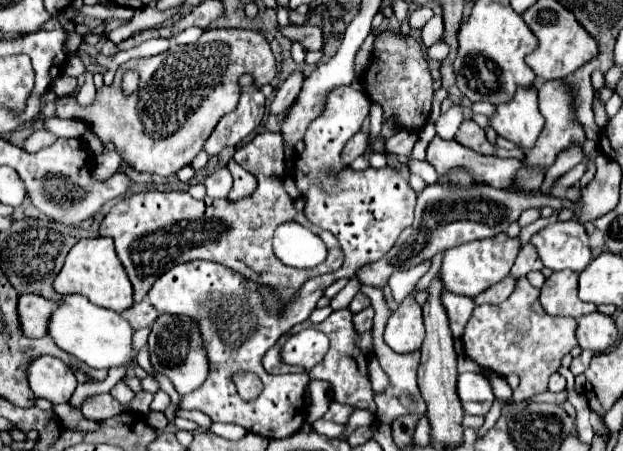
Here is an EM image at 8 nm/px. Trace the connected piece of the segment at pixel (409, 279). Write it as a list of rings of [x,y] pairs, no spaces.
[[[430,259],[422,261],[420,265],[412,267],[408,271],[398,271],[390,277],[388,285],[392,289],[392,295],[394,295],[396,303],[400,303],[406,295],[410,295],[414,291],[414,285],[428,273],[428,269],[430,269]]]

